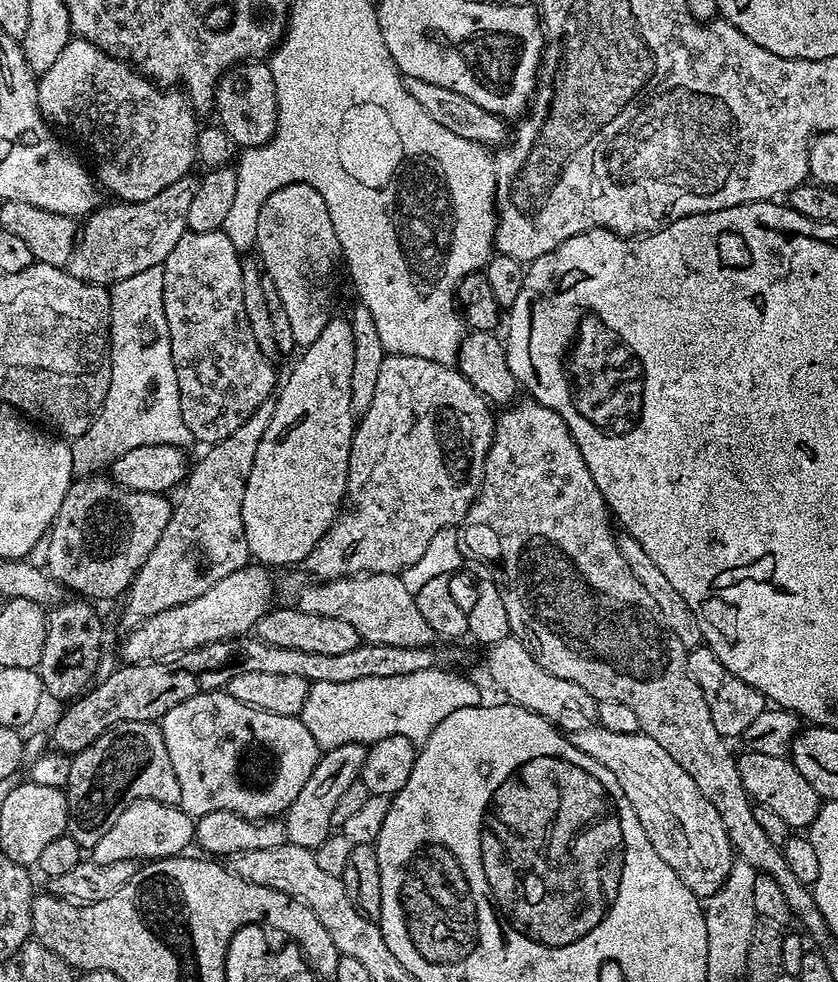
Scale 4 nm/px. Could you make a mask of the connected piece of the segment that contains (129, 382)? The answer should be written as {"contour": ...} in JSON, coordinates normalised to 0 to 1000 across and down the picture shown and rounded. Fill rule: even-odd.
{"contour":[[[195,272],[169,275],[169,279],[155,279],[155,283],[132,290],[131,397],[110,433],[85,449],[86,479],[92,486],[104,486],[123,473],[132,474],[150,458],[160,458],[160,454],[206,452],[220,458],[230,451],[222,430],[217,430],[212,381],[208,381],[203,336],[198,332],[198,316],[193,316],[195,278]]]}

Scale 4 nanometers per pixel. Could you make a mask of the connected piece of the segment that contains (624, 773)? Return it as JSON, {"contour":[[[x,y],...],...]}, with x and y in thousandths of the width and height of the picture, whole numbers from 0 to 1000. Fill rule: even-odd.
{"contour":[[[708,739],[690,742],[680,753],[690,764],[718,776],[737,792],[752,821],[757,821],[757,829],[761,829],[761,837],[766,837],[766,845],[771,845],[771,853],[776,853],[776,862],[780,862],[790,878],[798,880],[833,914],[851,912],[871,890],[876,865],[857,825],[833,804],[828,792],[780,752],[764,745],[733,747],[733,743]]]}

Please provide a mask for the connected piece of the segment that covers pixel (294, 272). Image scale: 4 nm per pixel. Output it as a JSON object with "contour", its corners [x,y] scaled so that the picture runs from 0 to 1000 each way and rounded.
{"contour":[[[342,187],[327,193],[308,218],[304,252],[310,253],[314,276],[327,287],[332,303],[337,303],[337,316],[341,316],[346,336],[351,336],[351,348],[354,352],[372,350],[394,324],[396,280],[406,255],[384,198],[368,187]]]}

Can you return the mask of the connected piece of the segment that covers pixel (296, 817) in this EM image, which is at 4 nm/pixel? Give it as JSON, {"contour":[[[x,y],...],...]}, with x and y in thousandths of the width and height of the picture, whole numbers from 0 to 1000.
{"contour":[[[409,758],[402,762],[390,763],[383,769],[370,792],[365,792],[365,800],[360,800],[360,804],[356,804],[356,813],[351,813],[351,817],[337,832],[339,844],[344,850],[342,858],[375,866],[379,862],[384,862],[384,857],[389,857],[389,853],[395,851],[399,846],[396,841],[399,820],[403,817],[405,811],[422,795],[430,793],[430,785],[438,767],[439,762],[436,759]]]}

